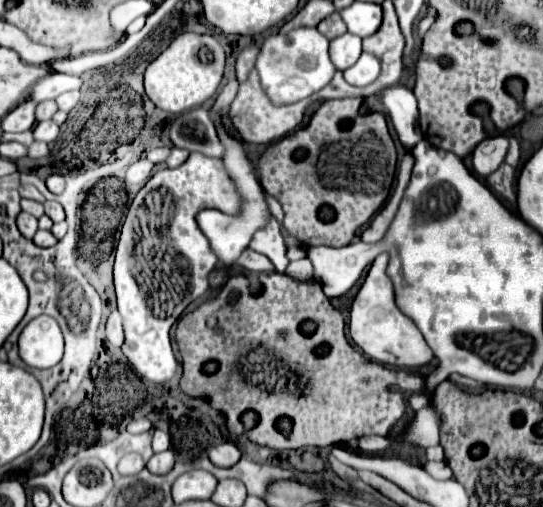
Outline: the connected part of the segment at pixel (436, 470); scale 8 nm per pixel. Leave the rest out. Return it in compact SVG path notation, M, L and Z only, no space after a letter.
M425 462L423 464L427 468L427 472L431 472L433 478L439 478L439 480L447 480L453 476L451 468L447 464L435 464L435 462Z

